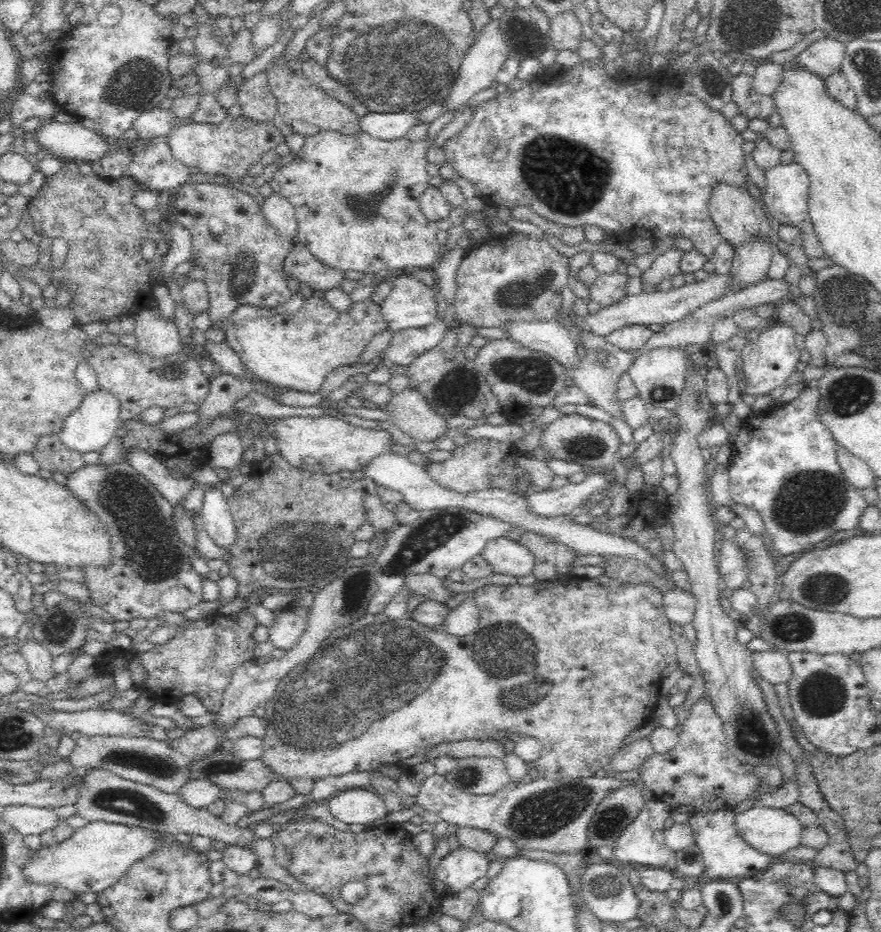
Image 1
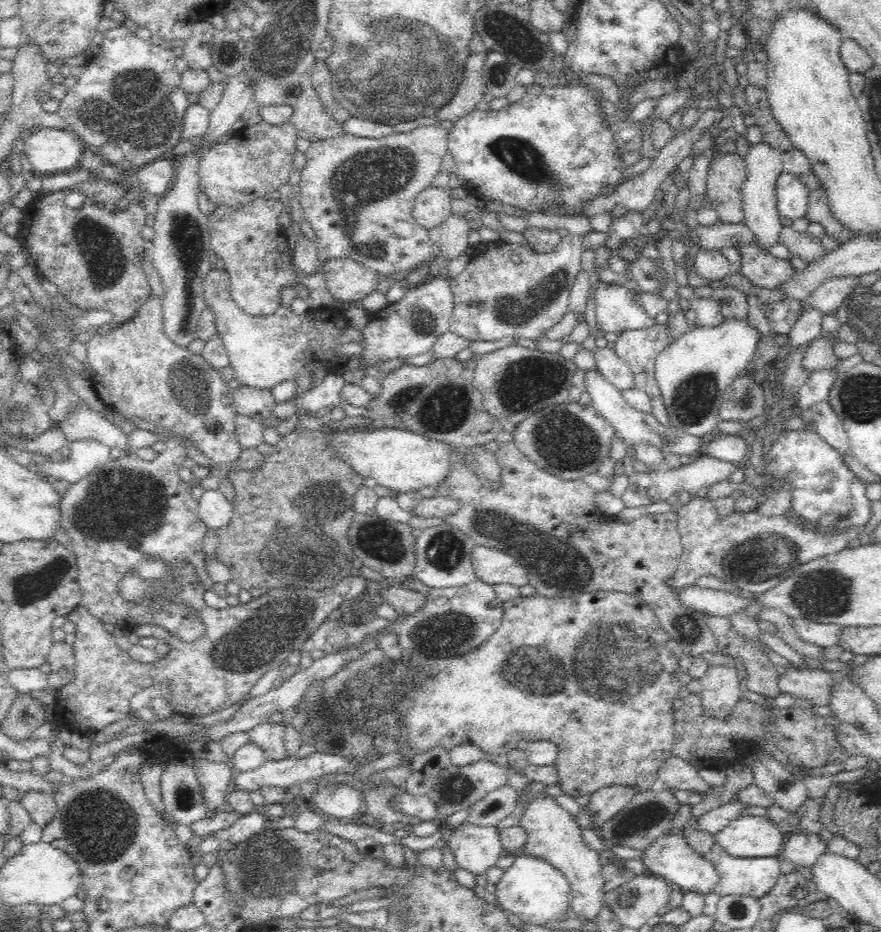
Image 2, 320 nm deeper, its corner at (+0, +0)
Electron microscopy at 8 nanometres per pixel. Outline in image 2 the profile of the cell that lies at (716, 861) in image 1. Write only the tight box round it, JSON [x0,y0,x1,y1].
[705,845,780,900]

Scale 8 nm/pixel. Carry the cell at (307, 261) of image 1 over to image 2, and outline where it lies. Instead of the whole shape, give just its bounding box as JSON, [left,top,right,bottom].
[322,259,389,304]

